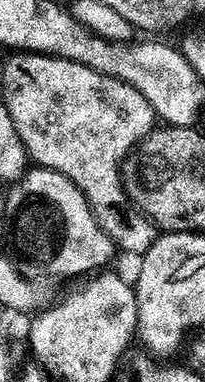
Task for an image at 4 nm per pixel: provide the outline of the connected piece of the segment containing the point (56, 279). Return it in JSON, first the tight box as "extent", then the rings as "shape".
{"extent":[26,167,117,283],"shape":[[[31,167],[26,172],[31,176],[31,181],[35,181],[35,189],[39,189],[39,193],[47,193],[47,197],[55,197],[55,201],[63,201],[63,213],[67,213],[67,221],[71,221],[71,249],[67,249],[67,257],[55,257],[55,261],[47,261],[47,273],[51,273],[51,283],[61,283],[70,277],[86,278],[106,270],[110,266],[107,264],[117,257],[117,250],[109,235],[101,231],[91,204],[85,199],[83,192],[68,177],[52,169]]]}

